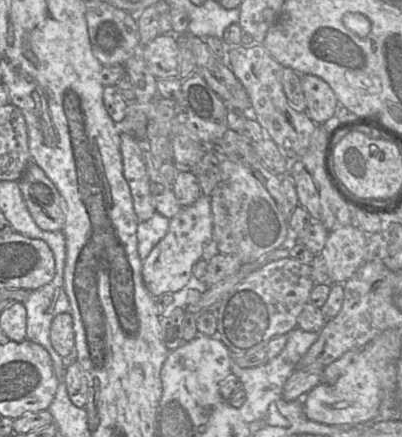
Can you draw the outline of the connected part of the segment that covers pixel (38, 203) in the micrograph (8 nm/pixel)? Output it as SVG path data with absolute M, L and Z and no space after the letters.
M31 160L18 184L36 225L45 231L62 231L66 220L63 198L43 170Z

